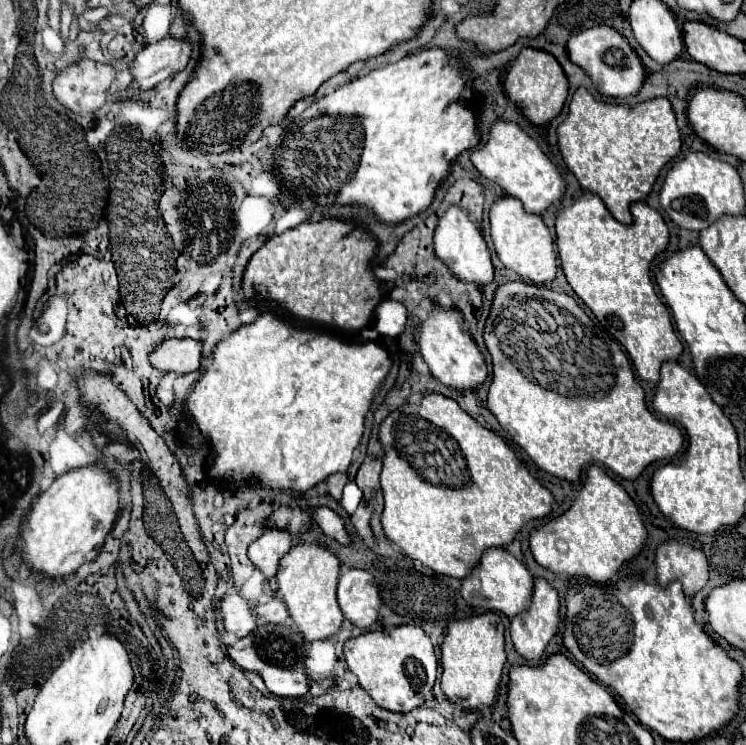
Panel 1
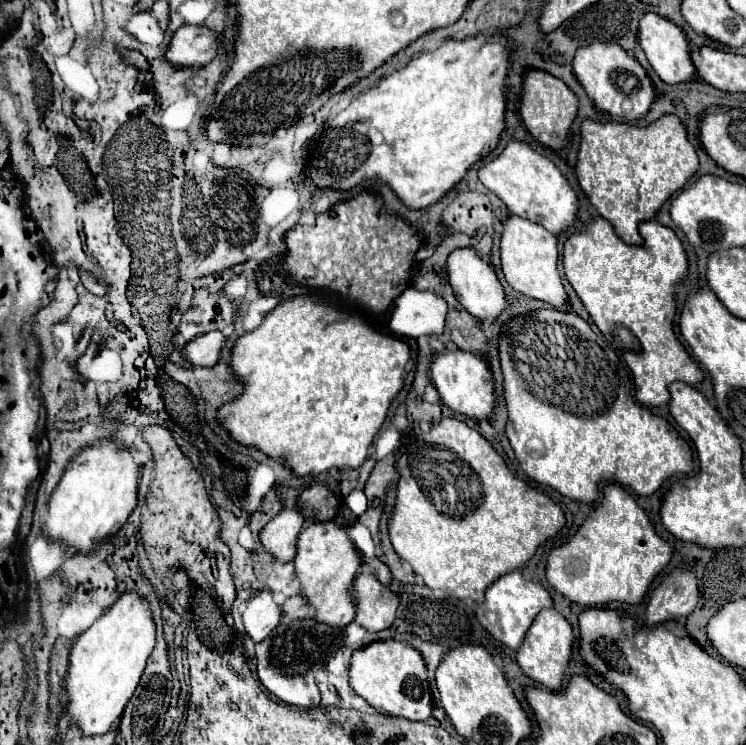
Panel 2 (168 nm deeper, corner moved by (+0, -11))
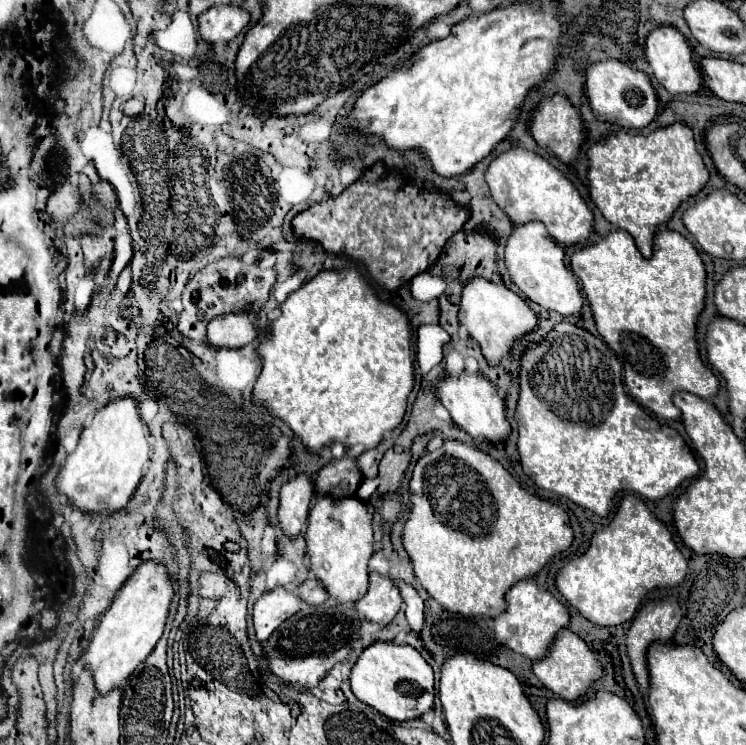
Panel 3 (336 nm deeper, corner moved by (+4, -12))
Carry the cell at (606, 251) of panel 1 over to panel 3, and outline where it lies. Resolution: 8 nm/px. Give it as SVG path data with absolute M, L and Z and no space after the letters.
M612 230L600 242L586 244L570 256L570 270L580 280L582 290L594 314L598 334L606 346L618 356L624 366L624 382L632 398L654 412L658 418L676 420L680 410L672 404L672 394L678 390L692 392L700 398L710 400L718 390L718 378L698 356L696 346L696 318L704 306L706 294L706 270L696 248L674 230L658 230L654 234L652 256L644 258L632 236L626 230Z

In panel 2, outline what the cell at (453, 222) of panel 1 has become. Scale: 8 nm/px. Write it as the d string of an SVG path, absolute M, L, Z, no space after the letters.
M458 249L448 257L448 277L450 277L450 285L454 289L456 299L460 301L460 305L472 315L476 317L480 323L484 321L494 321L500 317L500 313L504 309L508 309L508 299L504 295L504 289L492 269L490 263L486 263L484 259L480 259L472 249Z

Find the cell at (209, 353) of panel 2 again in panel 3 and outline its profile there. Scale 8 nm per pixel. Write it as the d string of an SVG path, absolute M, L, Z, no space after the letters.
M228 314L208 324L206 344L214 348L242 348L256 338L254 314Z

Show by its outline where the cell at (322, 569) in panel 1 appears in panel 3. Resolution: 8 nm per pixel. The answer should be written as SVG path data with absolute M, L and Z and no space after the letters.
M318 498L310 508L306 554L324 590L340 604L354 604L368 588L368 558L372 556L372 512L356 498Z

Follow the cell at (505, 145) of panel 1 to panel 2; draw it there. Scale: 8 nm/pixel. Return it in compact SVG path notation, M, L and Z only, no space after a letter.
M510 141L506 149L490 163L486 163L478 171L480 181L498 195L510 213L540 223L554 235L560 235L564 229L572 227L578 215L578 197L570 187L568 179L560 173L560 169L542 153L534 151L528 143Z

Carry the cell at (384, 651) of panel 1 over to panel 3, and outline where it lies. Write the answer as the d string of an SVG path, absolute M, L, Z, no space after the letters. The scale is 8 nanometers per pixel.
M374 642L358 658L350 674L350 688L354 696L376 708L390 720L414 720L432 708L434 674L420 652L412 646L398 646L394 642Z

